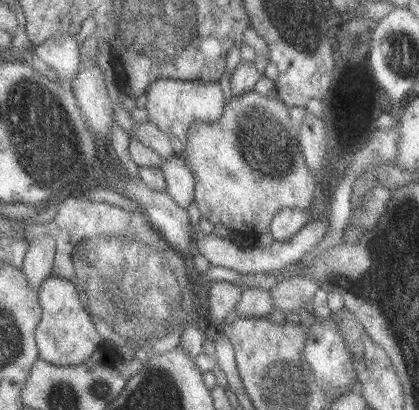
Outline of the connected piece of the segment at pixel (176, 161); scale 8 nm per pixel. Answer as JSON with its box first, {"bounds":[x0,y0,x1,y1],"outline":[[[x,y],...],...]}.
{"bounds":[160,153,194,209],"outline":[[[177,153],[163,160],[160,170],[164,178],[164,191],[179,208],[187,209],[193,200],[194,178]]]}

